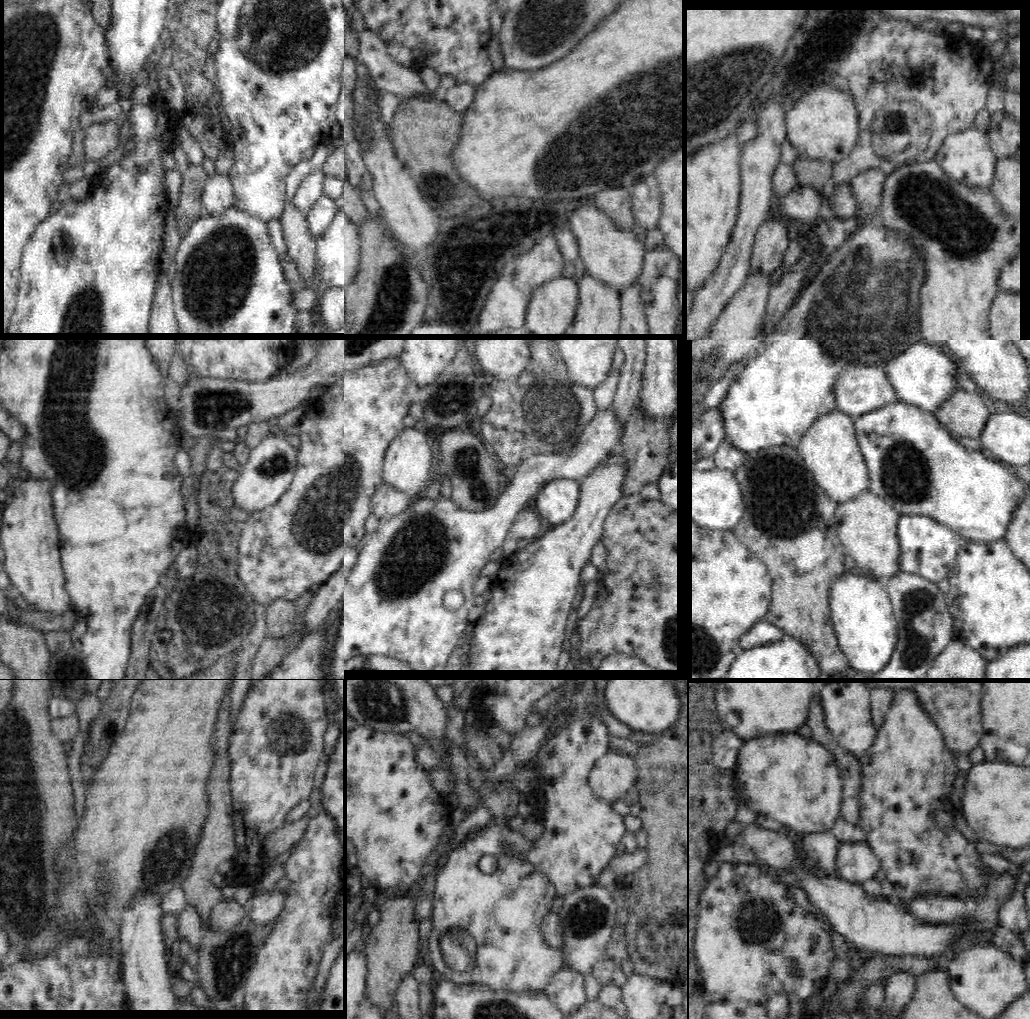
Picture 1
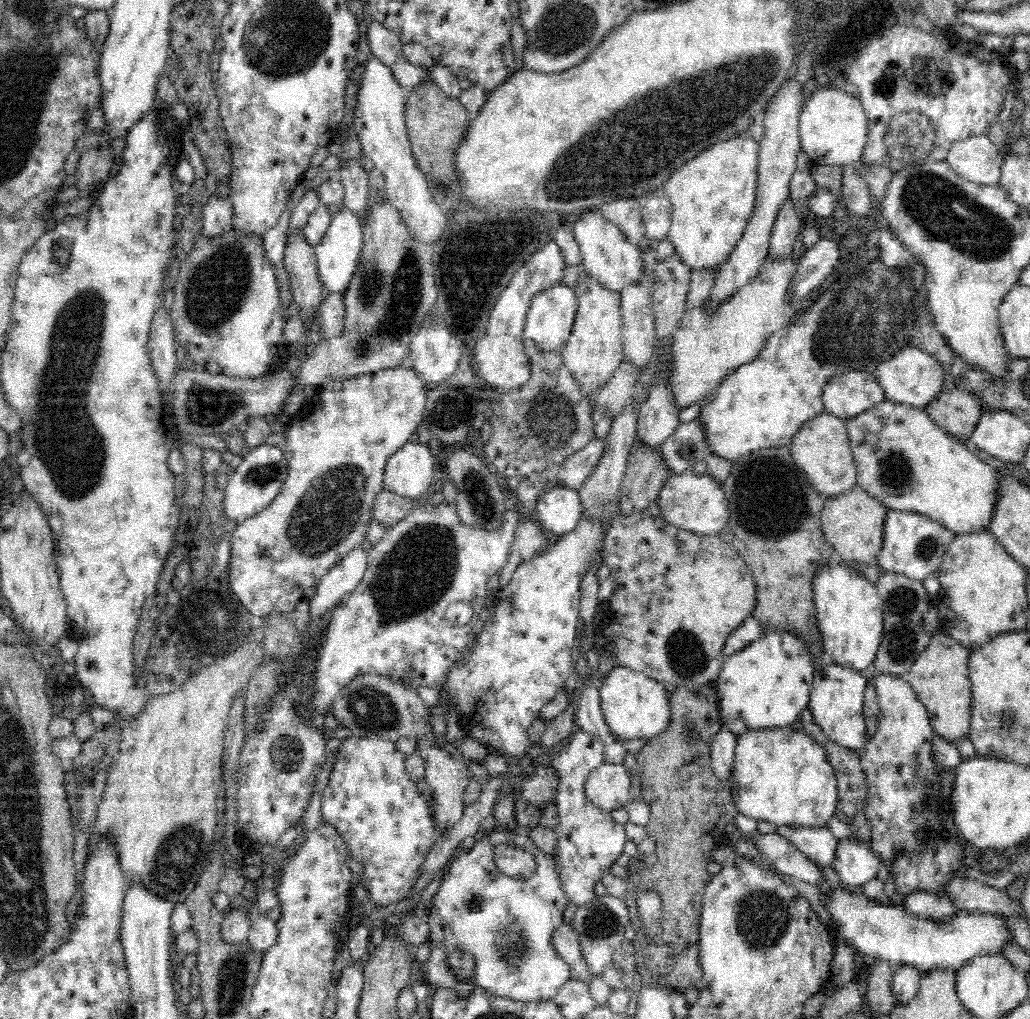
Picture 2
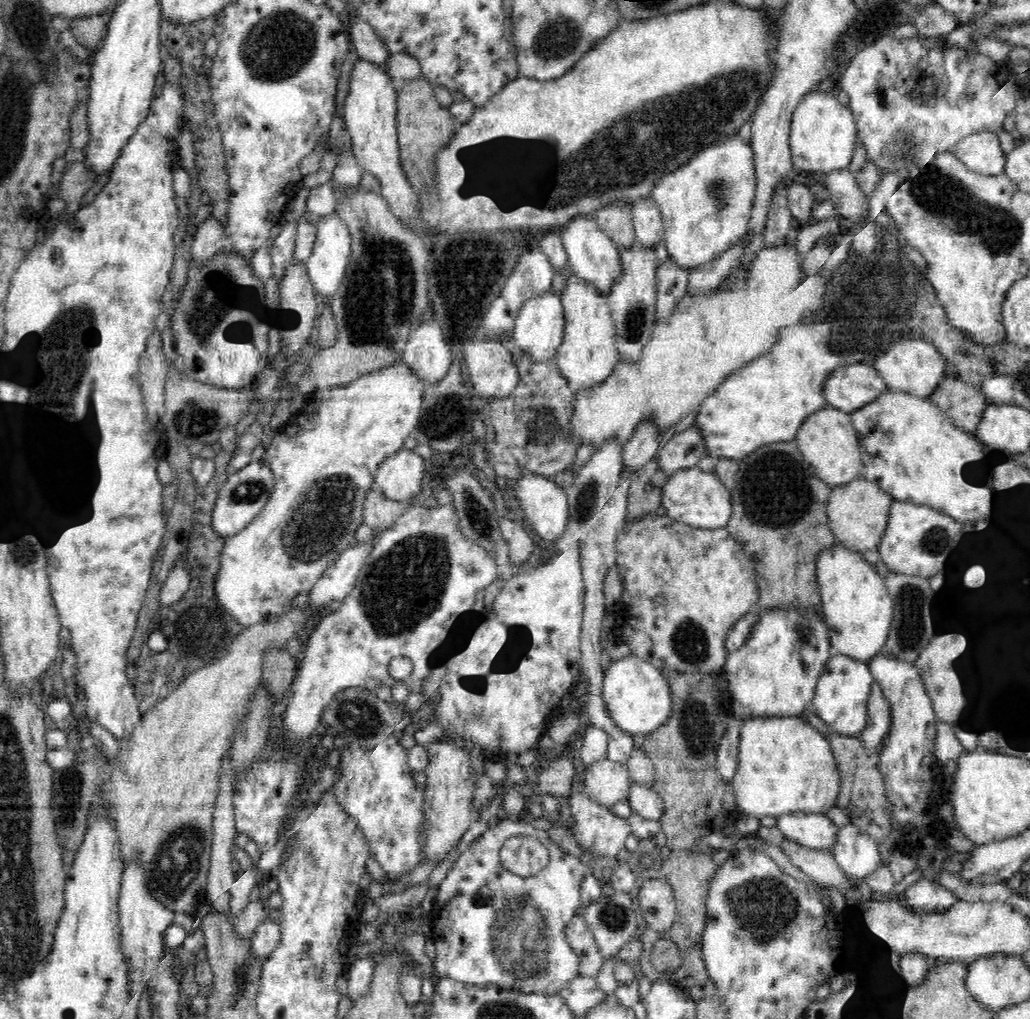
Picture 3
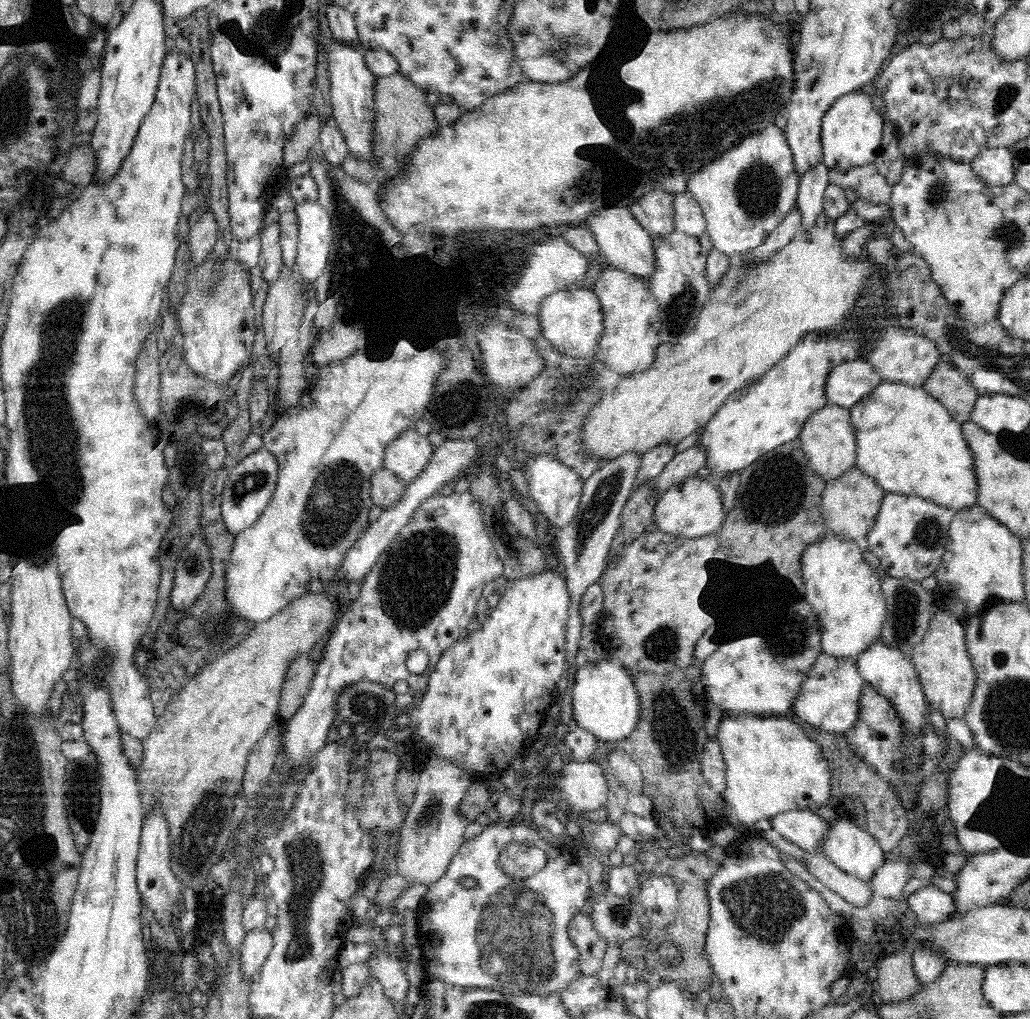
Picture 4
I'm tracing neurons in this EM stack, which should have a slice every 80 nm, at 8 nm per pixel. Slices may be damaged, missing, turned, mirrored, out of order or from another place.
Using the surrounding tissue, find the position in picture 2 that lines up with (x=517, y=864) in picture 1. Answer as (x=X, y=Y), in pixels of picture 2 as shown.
(x=521, y=874)

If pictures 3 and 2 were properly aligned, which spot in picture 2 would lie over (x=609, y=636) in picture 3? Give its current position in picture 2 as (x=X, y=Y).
(x=602, y=644)

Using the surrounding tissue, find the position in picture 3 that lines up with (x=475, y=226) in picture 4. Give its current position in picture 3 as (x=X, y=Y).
(x=465, y=238)

